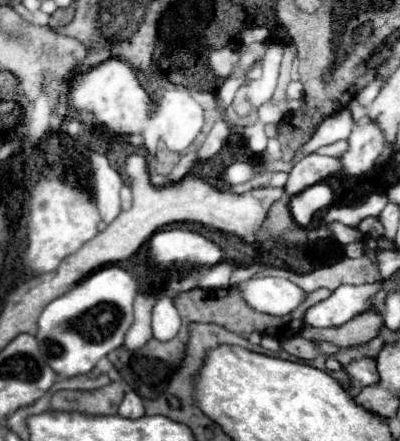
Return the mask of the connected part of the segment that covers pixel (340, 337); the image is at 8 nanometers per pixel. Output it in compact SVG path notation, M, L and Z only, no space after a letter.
M365 311L339 327L327 327L327 329L305 327L301 335L311 341L329 341L337 347L355 347L375 339L381 327L383 327L383 317L375 311Z

